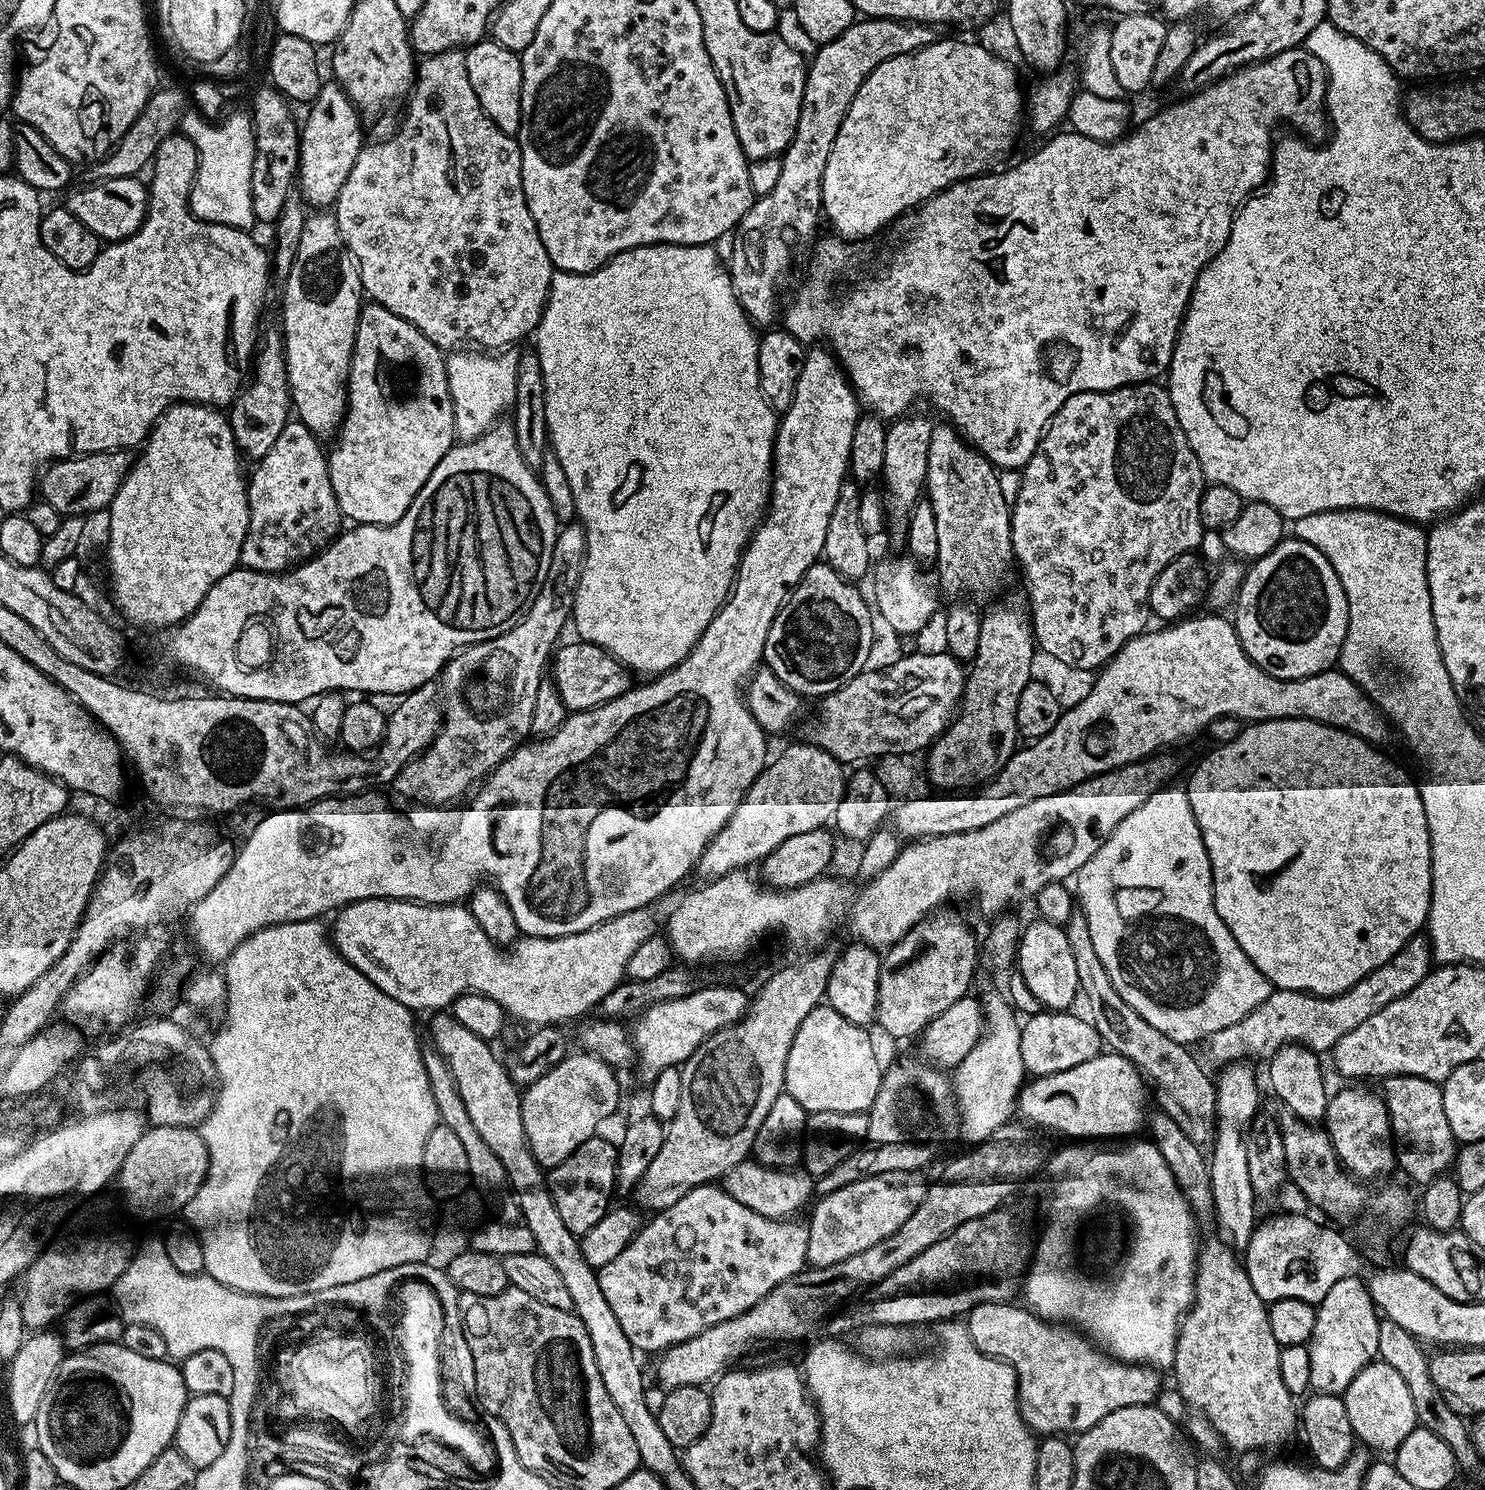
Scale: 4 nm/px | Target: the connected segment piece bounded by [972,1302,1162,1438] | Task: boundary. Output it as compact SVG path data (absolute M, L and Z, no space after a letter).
M1001 1303L998 1310L1000 1324L982 1325L980 1332L978 1328L978 1334L973 1335L972 1341L974 1346L978 1346L978 1350L982 1350L982 1354L994 1360L1004 1360L1016 1371L1020 1417L1033 1433L1044 1438L1051 1435L1063 1437L1066 1434L1064 1432L1079 1434L1090 1430L1093 1424L1102 1422L1106 1414L1114 1414L1114 1410L1150 1404L1159 1397L1162 1385L1161 1373L1157 1369L1143 1364L1125 1364L1107 1351L1101 1350L1087 1335L1081 1334L1077 1329L1060 1322L1043 1320L1031 1308L1019 1303Z

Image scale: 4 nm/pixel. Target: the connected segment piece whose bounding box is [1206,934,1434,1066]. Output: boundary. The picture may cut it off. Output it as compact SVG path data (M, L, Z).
M1417 934L1406 947L1398 950L1398 954L1394 954L1394 958L1390 958L1390 962L1378 966L1378 970L1374 970L1369 976L1362 978L1362 982L1350 986L1350 990L1337 996L1312 996L1309 992L1277 988L1269 994L1266 1002L1262 1002L1262 1006L1250 1010L1250 1014L1246 1014L1246 1018L1242 1018L1242 1022L1234 1022L1234 1026L1226 1026L1226 1030L1218 1030L1214 1035L1209 1036L1206 1041L1208 1056L1216 1063L1216 1066L1223 1066L1239 1061L1241 1058L1267 1062L1272 1059L1272 1055L1277 1050L1287 1044L1302 1044L1317 1054L1327 1053L1338 1042L1338 1038L1350 1034L1350 1030L1354 1030L1362 1022L1366 1022L1366 1018L1370 1018L1370 1014L1378 1014L1378 1010L1382 1010L1382 1006L1402 998L1402 994L1406 994L1410 990L1414 990L1414 986L1418 986L1418 982L1422 982L1422 978L1428 975L1433 964L1432 945L1423 935Z

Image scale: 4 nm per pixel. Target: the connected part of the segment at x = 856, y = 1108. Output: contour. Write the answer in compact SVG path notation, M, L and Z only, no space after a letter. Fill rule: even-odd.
M821 1004L802 1020L802 1026L794 1036L790 1053L786 1060L784 1089L805 1112L822 1113L867 1113L881 1088L883 1065L880 1064L874 1050L874 1044L867 1033L868 1030L860 1024L852 1023L838 1014L827 1004Z

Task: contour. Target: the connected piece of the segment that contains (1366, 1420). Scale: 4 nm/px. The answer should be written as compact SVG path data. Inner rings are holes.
M1379 1358L1354 1374L1354 1382L1346 1386L1342 1397L1355 1439L1373 1453L1395 1453L1396 1448L1406 1442L1406 1434L1410 1434L1418 1426L1414 1402L1410 1399L1409 1388L1406 1387L1406 1378L1401 1378L1394 1366Z

